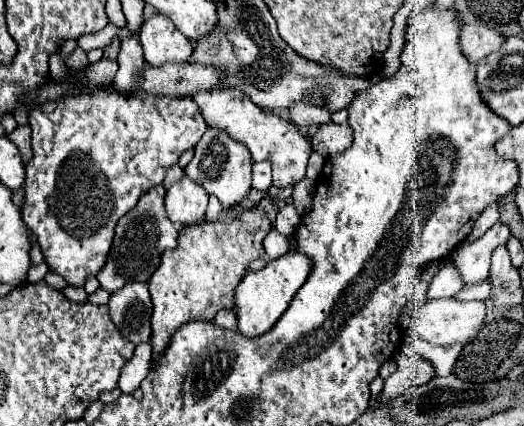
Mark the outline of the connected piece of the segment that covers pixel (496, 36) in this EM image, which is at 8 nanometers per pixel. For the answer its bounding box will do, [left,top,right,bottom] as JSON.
[460,25,504,61]

